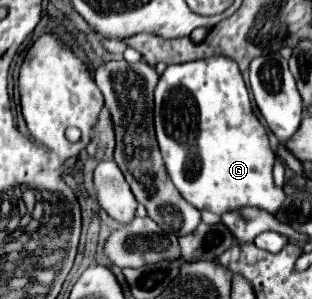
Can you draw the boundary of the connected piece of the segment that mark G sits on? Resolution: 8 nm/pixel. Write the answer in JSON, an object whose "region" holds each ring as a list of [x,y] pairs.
{"region":[[[214,55],[192,63],[168,65],[166,71],[160,75],[154,97],[154,125],[158,145],[172,183],[188,203],[192,203],[200,211],[206,209],[218,215],[246,205],[256,205],[270,213],[280,211],[286,195],[282,189],[276,189],[272,181],[276,155],[270,149],[266,129],[252,113],[248,89],[244,85],[238,65],[232,59],[224,55]]]}

